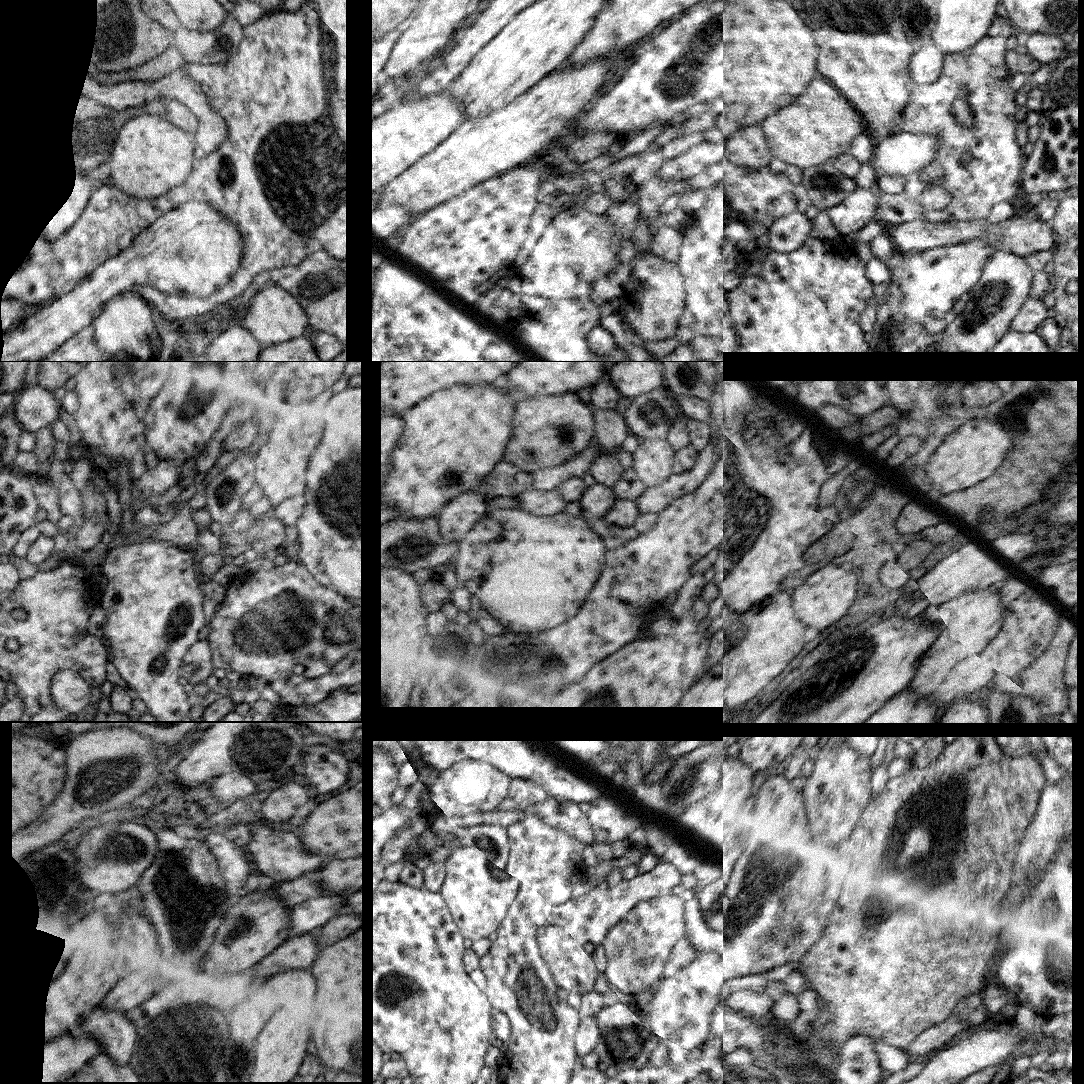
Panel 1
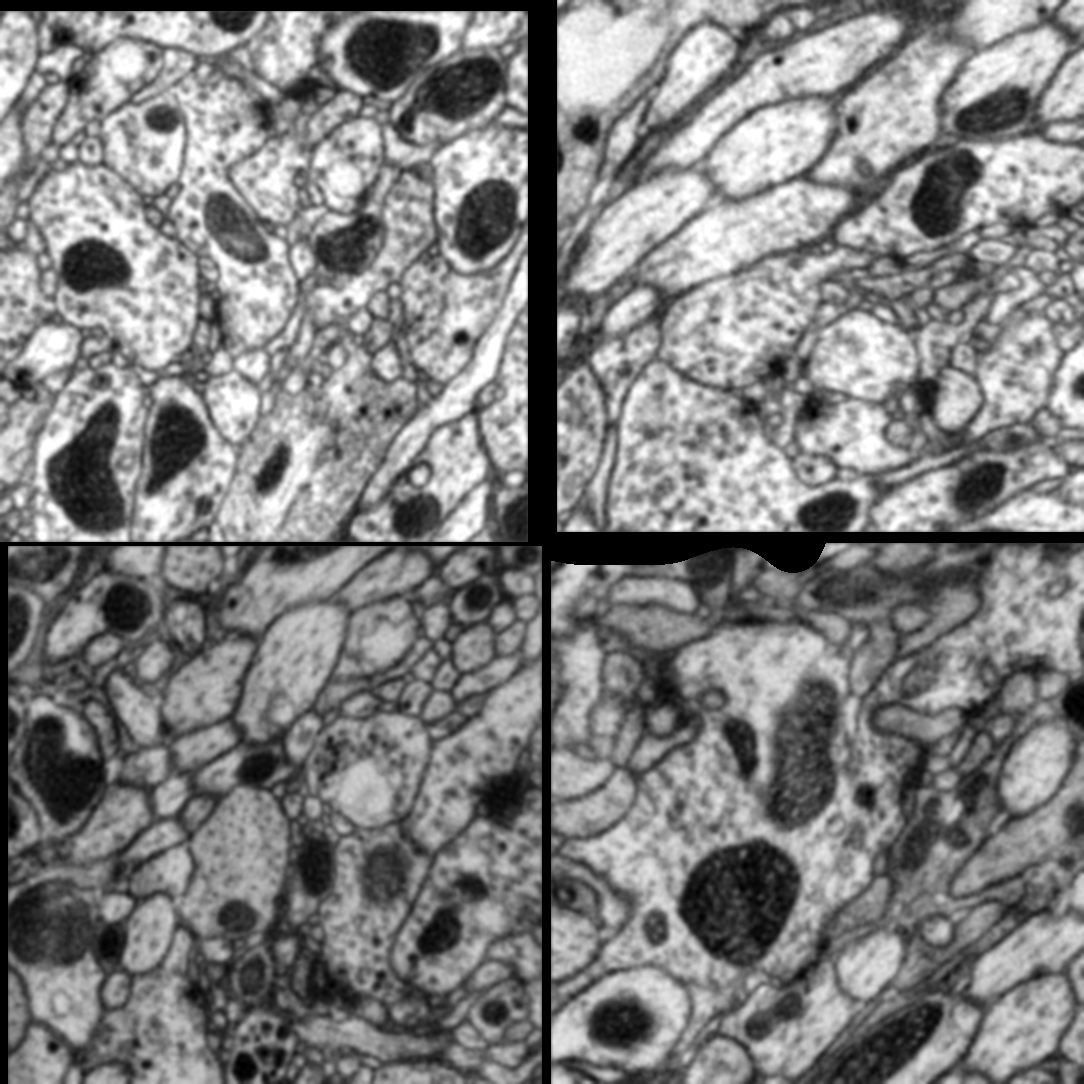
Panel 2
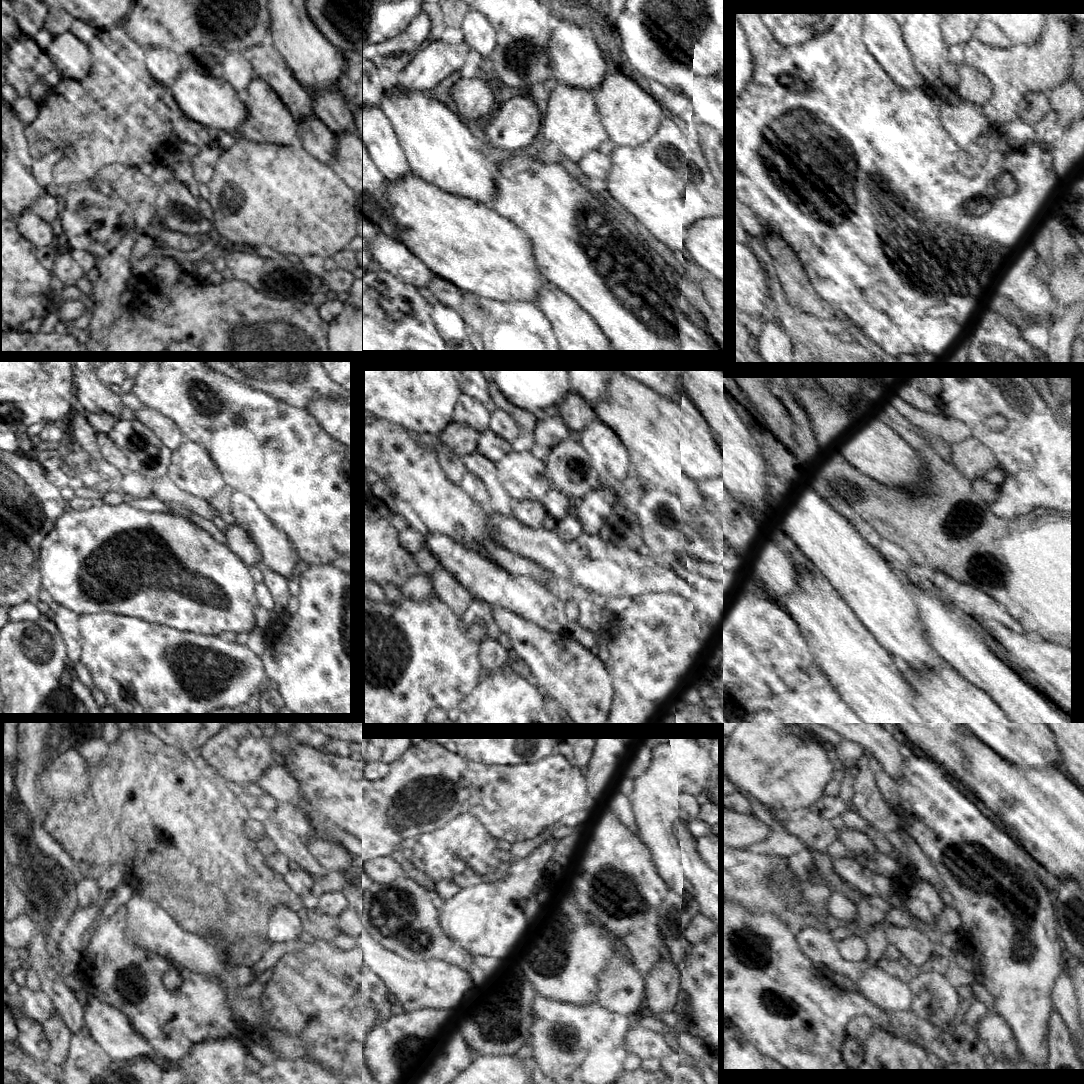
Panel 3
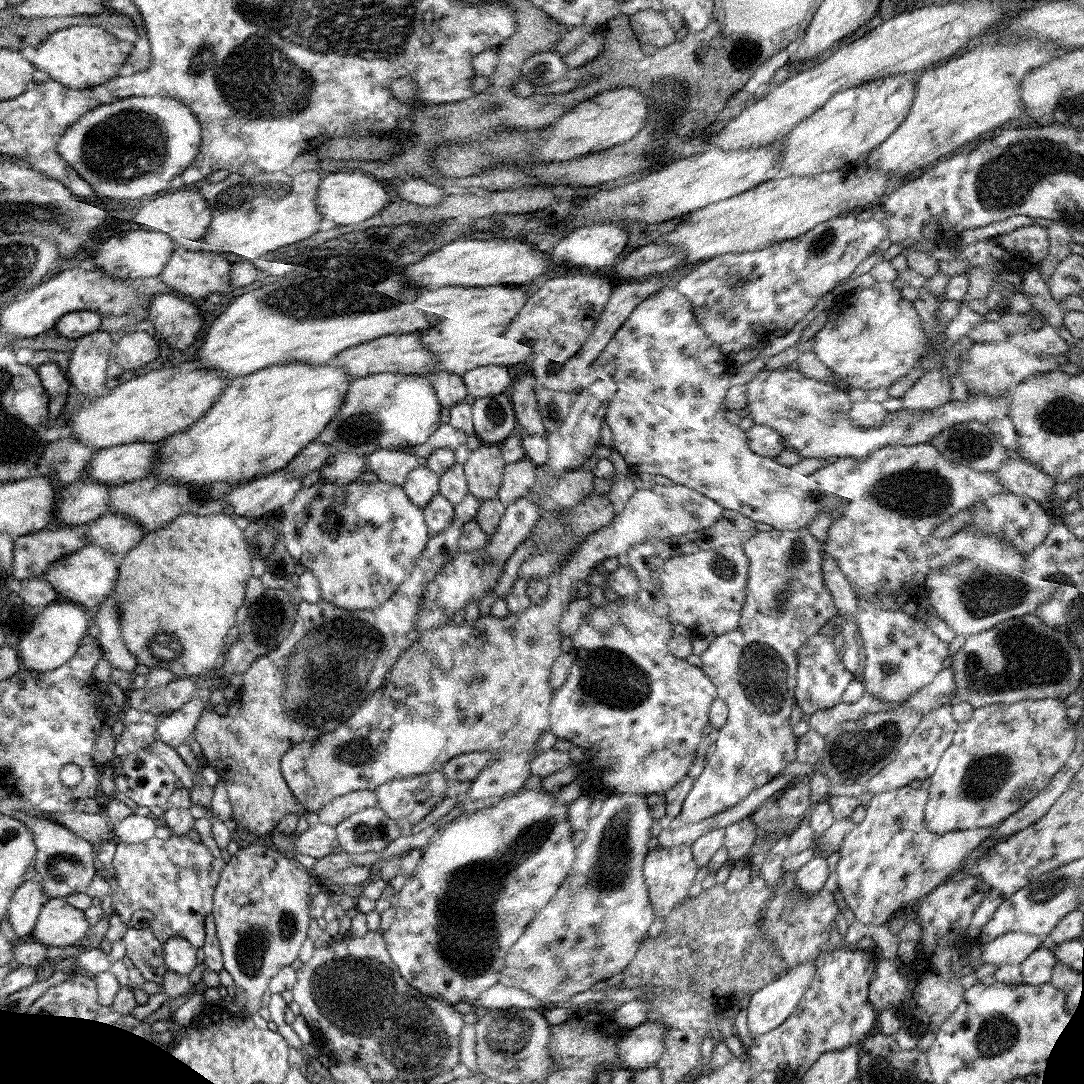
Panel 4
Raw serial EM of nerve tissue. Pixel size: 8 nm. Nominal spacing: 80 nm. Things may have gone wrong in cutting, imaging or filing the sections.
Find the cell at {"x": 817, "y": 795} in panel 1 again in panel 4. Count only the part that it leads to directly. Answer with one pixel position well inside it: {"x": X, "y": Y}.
{"x": 671, "y": 874}

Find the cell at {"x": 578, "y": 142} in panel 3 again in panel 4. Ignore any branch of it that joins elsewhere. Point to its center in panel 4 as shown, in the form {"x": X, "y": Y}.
{"x": 200, "y": 275}

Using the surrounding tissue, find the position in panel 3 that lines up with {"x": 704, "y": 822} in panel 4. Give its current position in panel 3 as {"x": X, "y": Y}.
{"x": 287, "y": 772}

